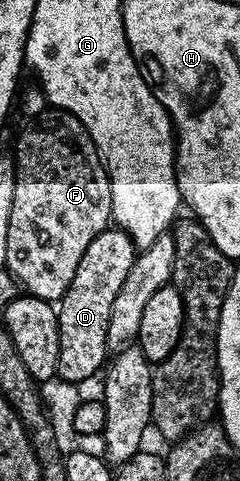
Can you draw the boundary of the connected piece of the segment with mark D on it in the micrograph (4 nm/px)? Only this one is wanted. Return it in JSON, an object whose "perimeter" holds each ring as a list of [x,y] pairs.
{"perimeter":[[[108,228],[93,236],[89,248],[85,248],[85,256],[81,256],[81,264],[77,264],[77,272],[73,276],[73,284],[65,292],[65,296],[57,303],[59,315],[59,359],[57,360],[58,377],[67,382],[84,384],[95,373],[104,369],[109,358],[107,333],[109,332],[109,311],[113,308],[113,300],[125,276],[129,276],[129,268],[133,268],[137,253],[133,240],[124,230]]]}

